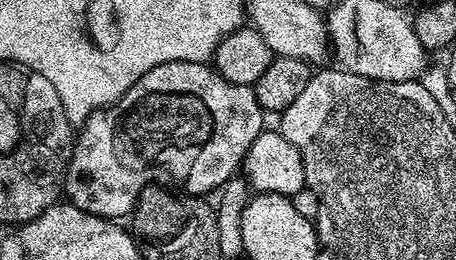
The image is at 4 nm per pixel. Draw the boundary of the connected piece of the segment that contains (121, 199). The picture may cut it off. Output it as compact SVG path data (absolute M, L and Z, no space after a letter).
M171 61L151 69L146 75L139 77L139 81L135 81L129 86L127 93L123 93L123 97L118 99L112 107L106 111L94 110L90 115L93 116L86 121L85 128L79 131L73 144L73 153L69 156L69 166L66 167L63 176L63 191L68 202L75 204L79 209L114 221L124 220L124 215L125 218L132 216L133 209L137 206L137 194L154 181L174 179L175 182L181 183L180 190L186 195L205 197L210 194L208 191L216 192L238 174L239 168L244 164L245 154L251 149L255 137L259 137L263 130L263 124L261 124L263 112L252 87L235 85L231 81L227 81L222 75L218 75L209 63L192 63L191 61Z

